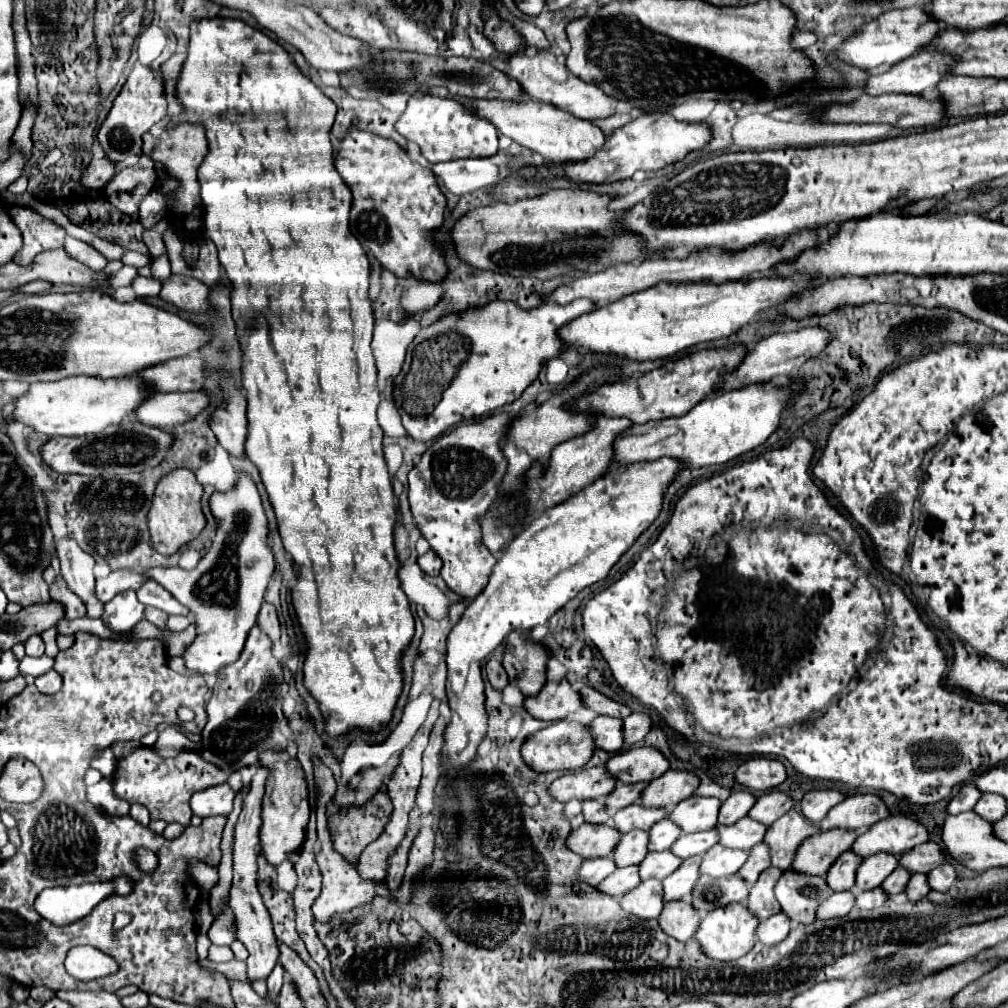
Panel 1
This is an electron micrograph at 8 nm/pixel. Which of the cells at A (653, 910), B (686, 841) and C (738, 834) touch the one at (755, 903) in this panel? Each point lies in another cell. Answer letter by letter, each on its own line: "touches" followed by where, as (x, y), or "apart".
A: apart
B: apart
C: apart

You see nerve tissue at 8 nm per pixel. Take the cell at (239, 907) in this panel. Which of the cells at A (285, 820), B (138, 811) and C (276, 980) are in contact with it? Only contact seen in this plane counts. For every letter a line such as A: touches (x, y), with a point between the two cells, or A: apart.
A: touches (261, 805)
B: apart
C: touches (272, 970)

